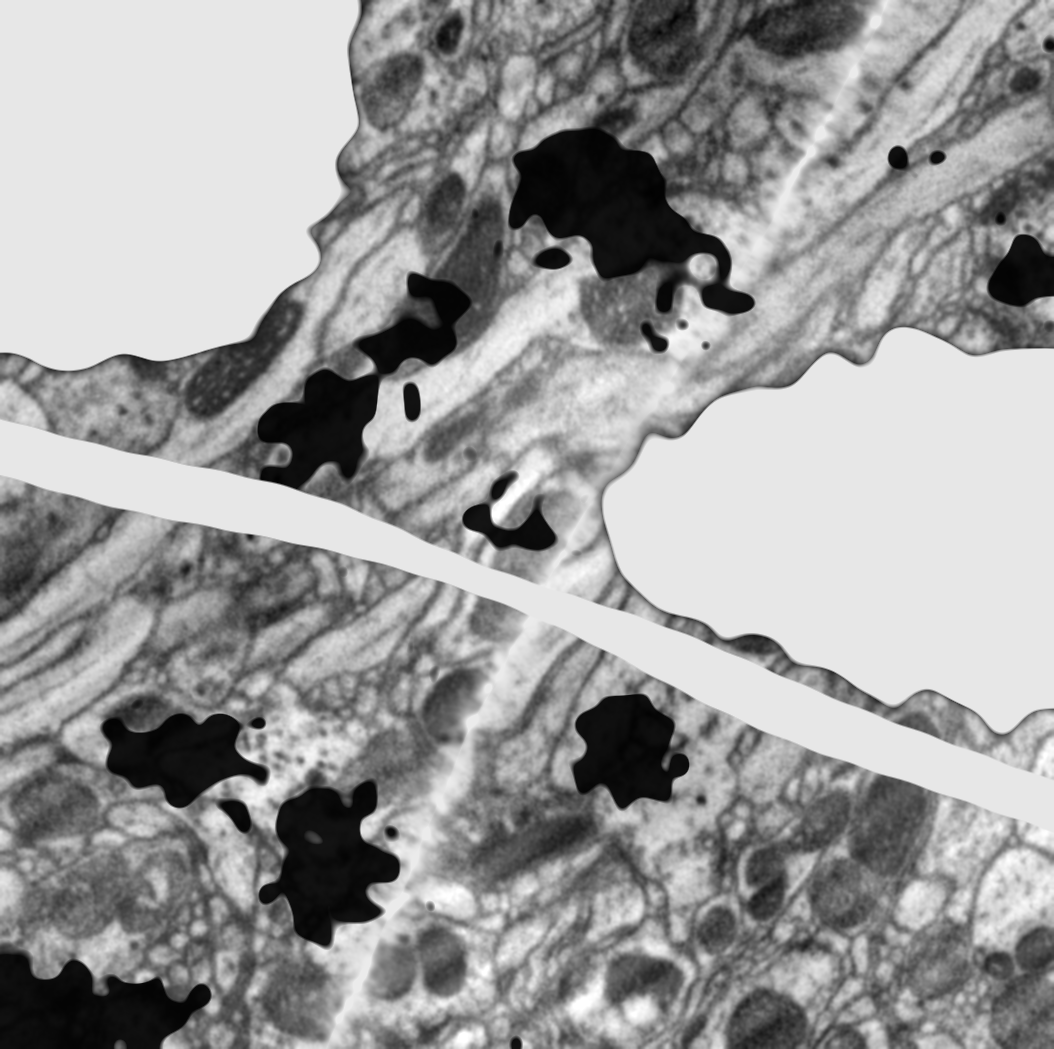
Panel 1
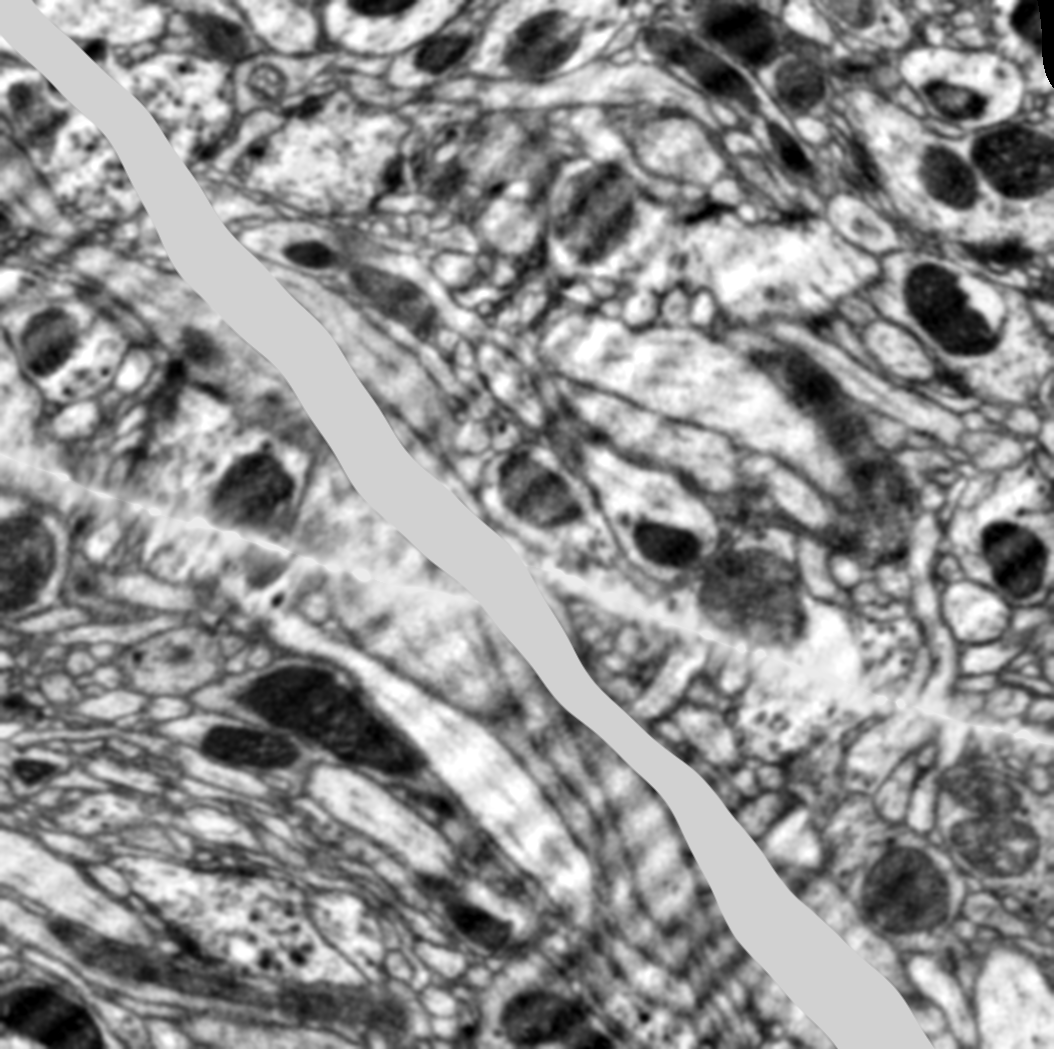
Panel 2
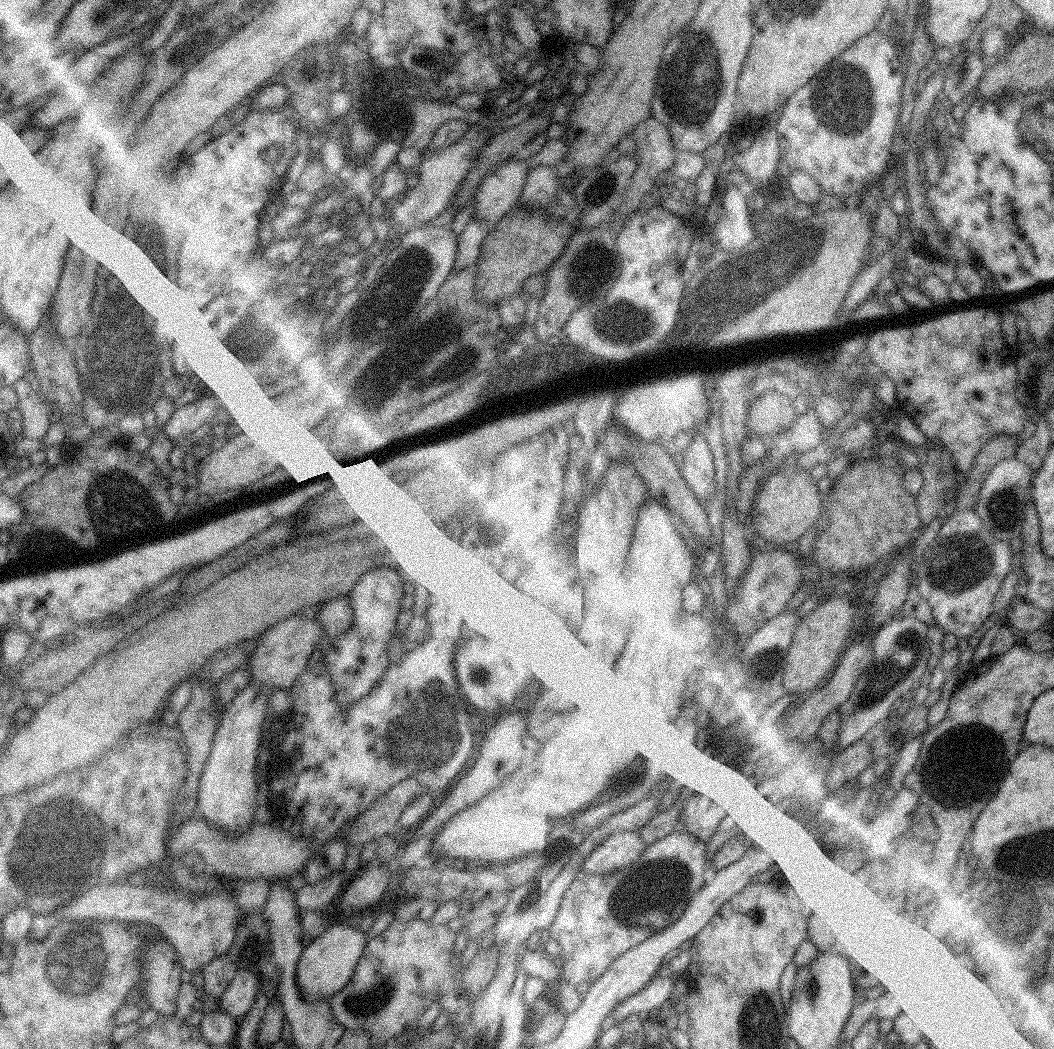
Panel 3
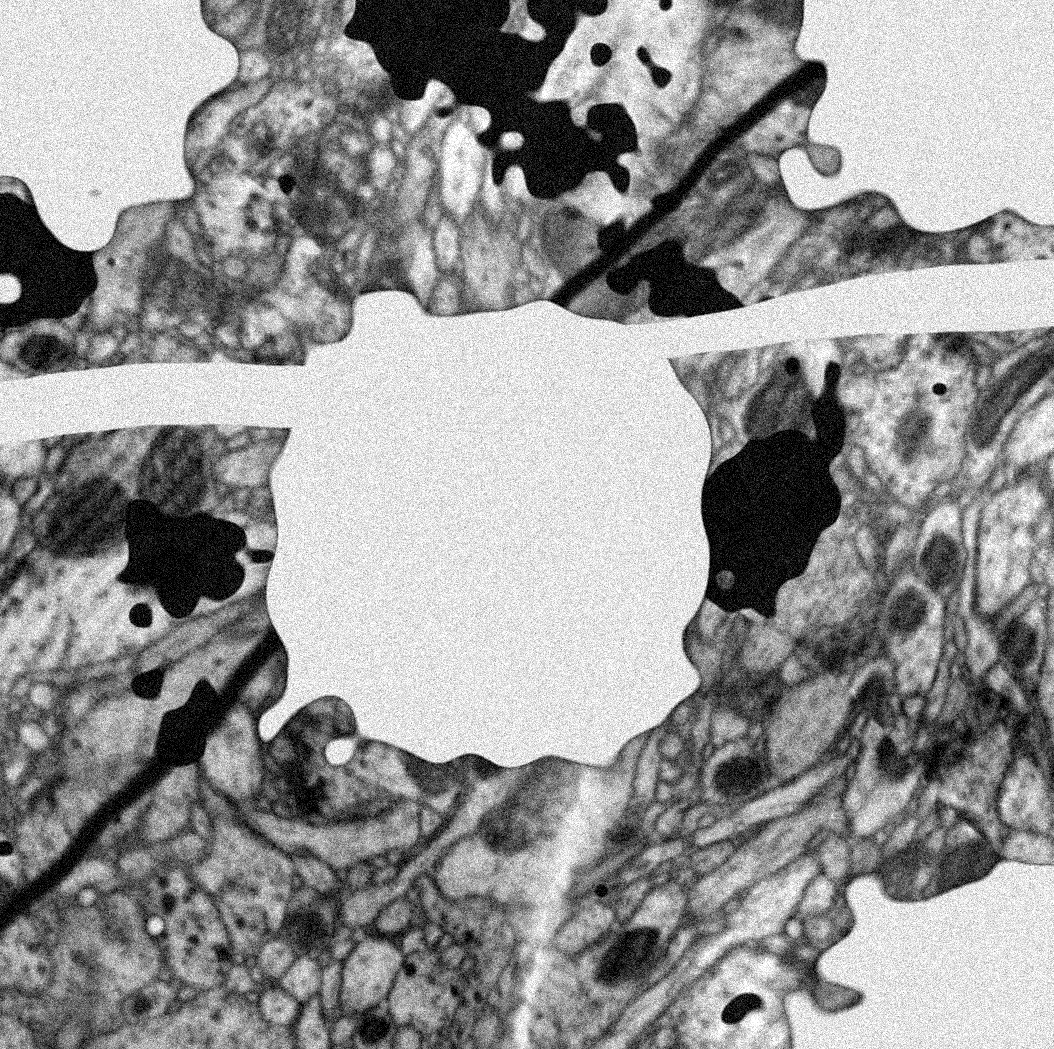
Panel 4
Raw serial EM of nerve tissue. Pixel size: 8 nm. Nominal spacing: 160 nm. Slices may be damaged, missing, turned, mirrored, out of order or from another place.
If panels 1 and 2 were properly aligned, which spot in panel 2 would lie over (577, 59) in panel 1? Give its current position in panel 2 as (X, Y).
(37, 655)

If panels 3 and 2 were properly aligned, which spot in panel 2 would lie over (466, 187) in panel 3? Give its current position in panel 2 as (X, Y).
(148, 729)

